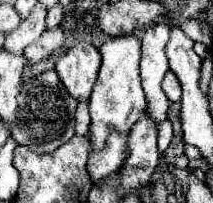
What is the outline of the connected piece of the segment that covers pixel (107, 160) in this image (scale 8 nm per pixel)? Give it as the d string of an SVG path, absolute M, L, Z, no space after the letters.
M111 133L107 139L107 147L103 151L89 151L87 171L91 181L97 183L111 173L119 171L119 167L127 159L127 135L125 133Z

